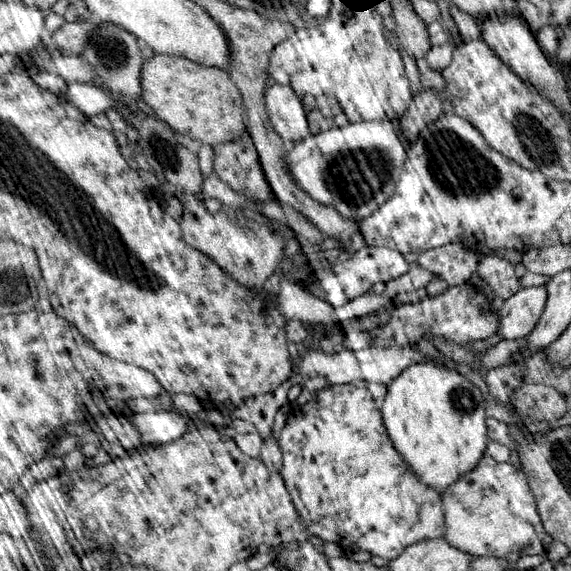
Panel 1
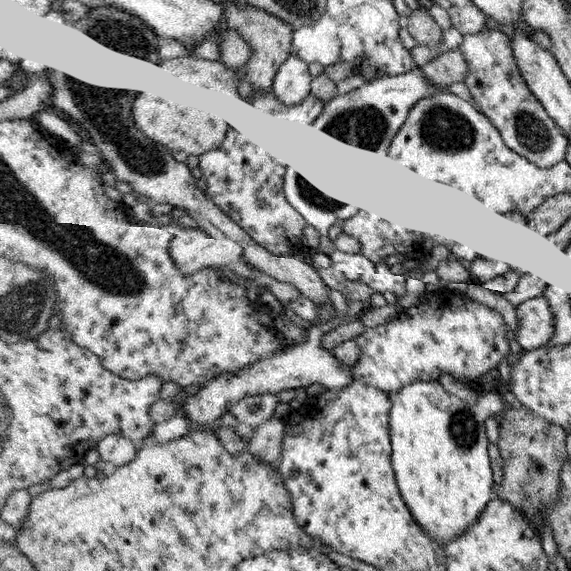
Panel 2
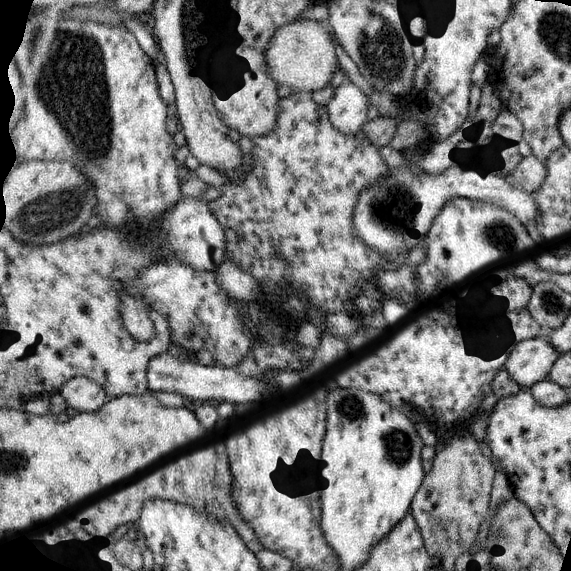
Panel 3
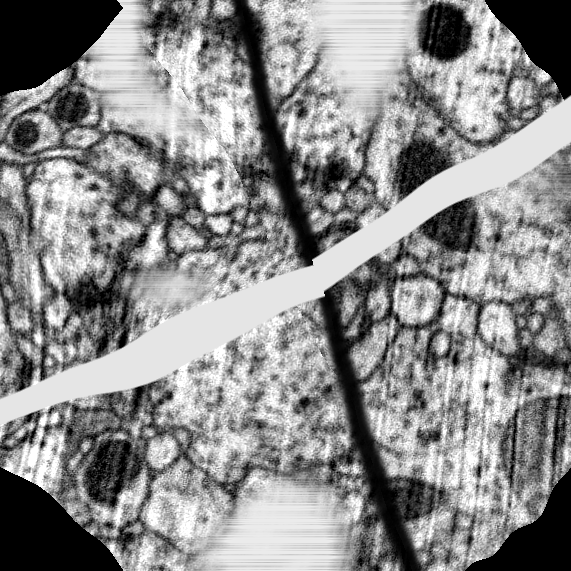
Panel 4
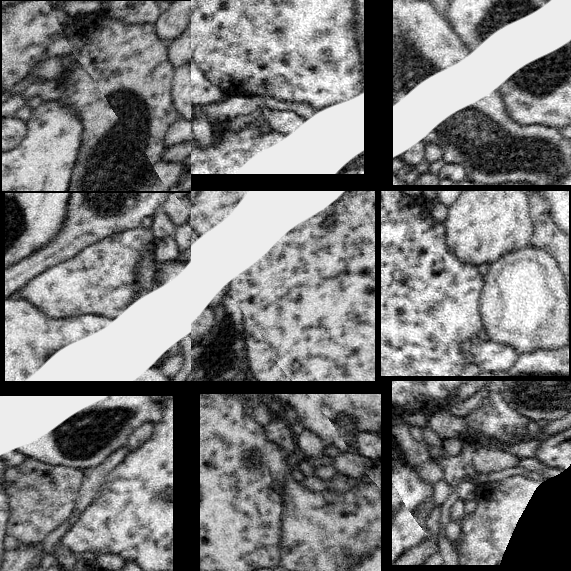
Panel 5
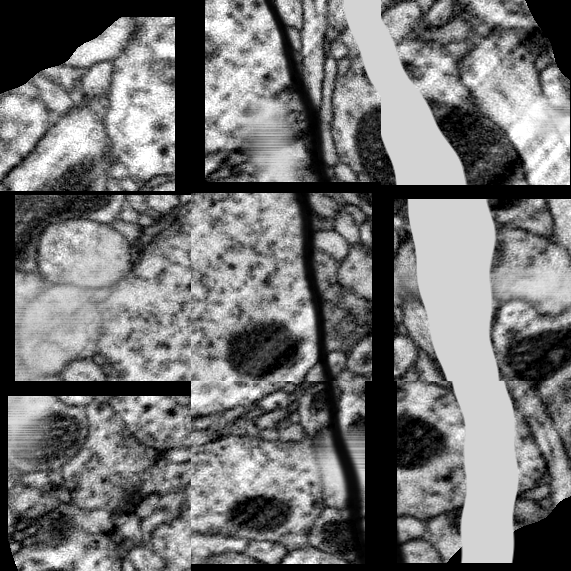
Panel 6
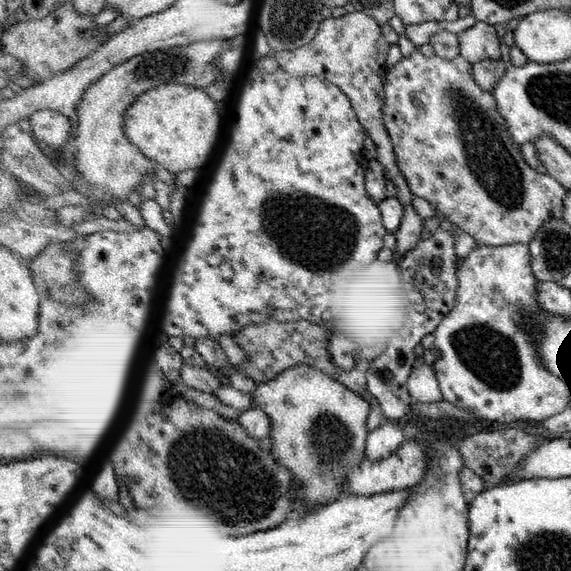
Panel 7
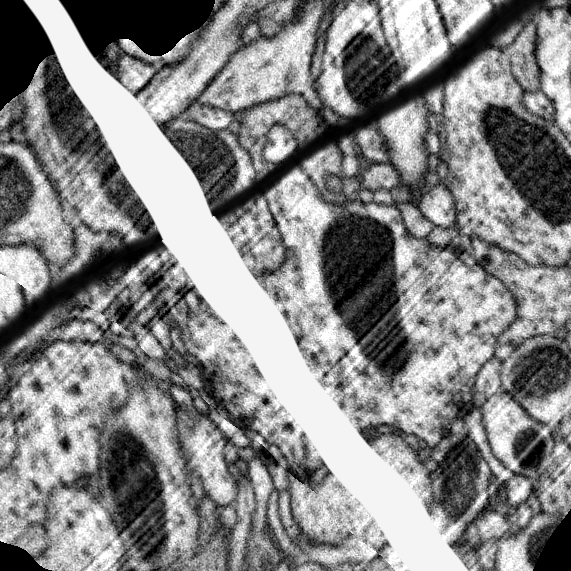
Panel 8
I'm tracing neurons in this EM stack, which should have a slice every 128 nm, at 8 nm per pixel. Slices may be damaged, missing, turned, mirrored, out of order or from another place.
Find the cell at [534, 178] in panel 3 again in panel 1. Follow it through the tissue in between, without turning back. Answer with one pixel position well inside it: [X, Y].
[427, 107]

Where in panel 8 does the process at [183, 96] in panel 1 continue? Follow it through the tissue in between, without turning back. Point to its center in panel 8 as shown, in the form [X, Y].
[353, 515]

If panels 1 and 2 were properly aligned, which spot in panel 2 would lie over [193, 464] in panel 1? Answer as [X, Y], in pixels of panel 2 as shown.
[184, 479]

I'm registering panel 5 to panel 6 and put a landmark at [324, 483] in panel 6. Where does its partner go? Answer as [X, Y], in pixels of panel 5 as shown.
[279, 540]

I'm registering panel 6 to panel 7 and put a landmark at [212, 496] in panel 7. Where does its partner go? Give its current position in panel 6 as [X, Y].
[461, 135]

